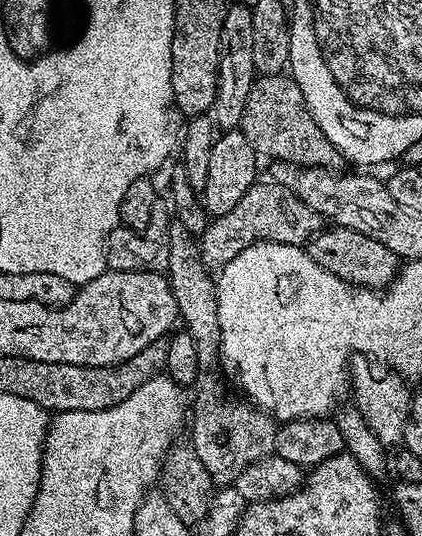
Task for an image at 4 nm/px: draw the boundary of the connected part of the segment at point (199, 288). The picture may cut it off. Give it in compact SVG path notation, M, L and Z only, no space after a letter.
M179 223L171 224L170 227L168 265L165 272L176 298L179 318L196 341L196 351L200 360L201 373L194 385L196 397L192 399L190 415L190 446L203 462L204 469L208 470L213 484L220 487L231 486L247 465L274 454L278 423L269 412L249 402L222 401L220 379L211 371L220 361L222 344L217 284L213 274L203 264L197 240Z

